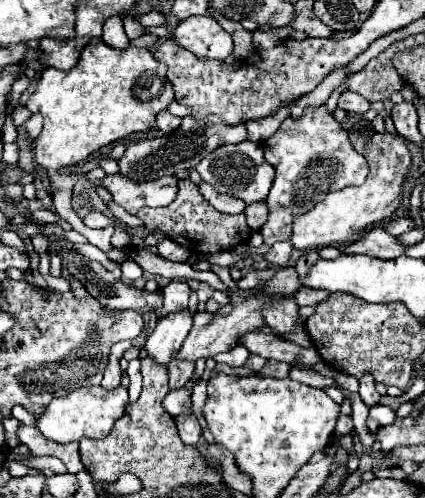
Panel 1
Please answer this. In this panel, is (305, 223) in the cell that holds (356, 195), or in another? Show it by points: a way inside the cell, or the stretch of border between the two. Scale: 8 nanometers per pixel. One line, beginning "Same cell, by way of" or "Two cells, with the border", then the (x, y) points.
Same cell, by way of (330, 210)

